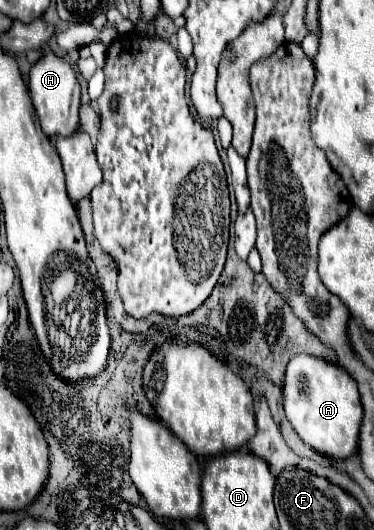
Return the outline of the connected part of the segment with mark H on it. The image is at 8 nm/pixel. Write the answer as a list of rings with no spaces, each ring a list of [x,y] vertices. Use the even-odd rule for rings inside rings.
[[[46,51],[38,63],[32,65],[28,75],[28,89],[40,117],[42,131],[48,137],[56,135],[72,135],[78,129],[78,107],[80,107],[80,83],[76,79],[74,69],[58,57],[54,51]]]

